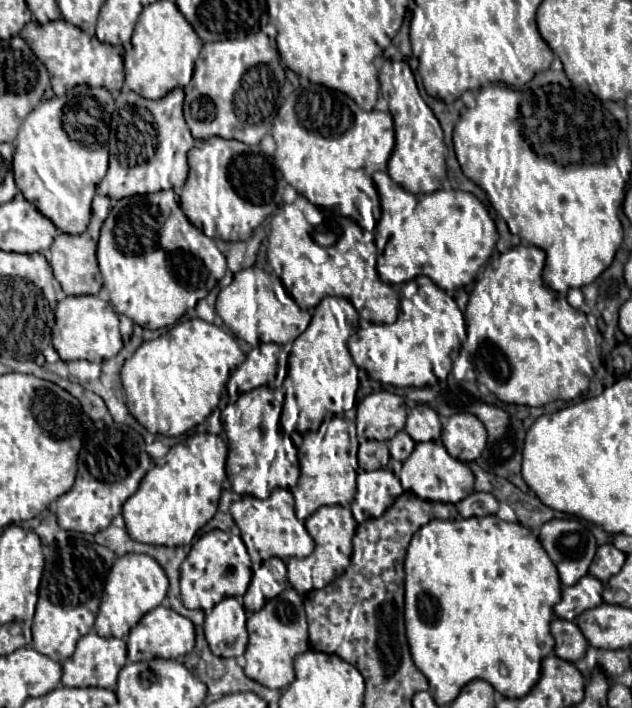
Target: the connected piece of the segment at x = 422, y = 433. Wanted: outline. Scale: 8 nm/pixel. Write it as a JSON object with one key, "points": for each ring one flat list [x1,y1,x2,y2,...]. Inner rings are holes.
{"points":[[414,407,406,419,406,433,410,433,410,437,414,437,416,443,420,441,432,441,432,427,428,425,424,413,420,407]]}

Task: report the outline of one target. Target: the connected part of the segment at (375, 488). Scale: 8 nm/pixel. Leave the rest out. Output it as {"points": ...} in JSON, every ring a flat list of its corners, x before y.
{"points":[[388,469,362,471,358,473,356,483,356,503,352,502,351,511,358,524,380,517,404,491,400,479]]}

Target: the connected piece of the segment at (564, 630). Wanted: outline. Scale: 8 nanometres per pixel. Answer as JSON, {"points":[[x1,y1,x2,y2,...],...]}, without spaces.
{"points":[[554,619,550,623,550,631,552,631,552,637,556,639,554,649,556,649,558,657,562,657,570,663,576,663,580,657,584,657,588,641,574,621]]}

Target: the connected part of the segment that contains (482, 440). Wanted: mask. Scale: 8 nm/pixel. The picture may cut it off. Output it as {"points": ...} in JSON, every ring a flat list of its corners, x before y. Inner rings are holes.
{"points":[[472,413,448,417,442,429,442,441,448,453,460,461,474,461,486,447,486,427]]}

